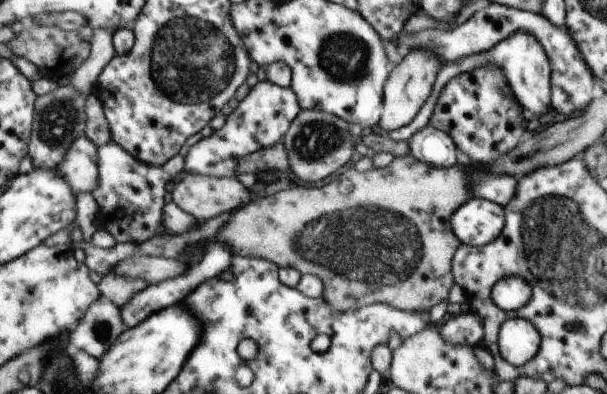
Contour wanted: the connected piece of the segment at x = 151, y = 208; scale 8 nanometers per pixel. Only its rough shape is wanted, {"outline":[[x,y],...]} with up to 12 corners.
{"outline":[[111,141],[98,146],[100,213],[119,213],[135,229],[111,234],[140,244],[169,233],[163,223],[167,183],[185,167],[135,159]]}

